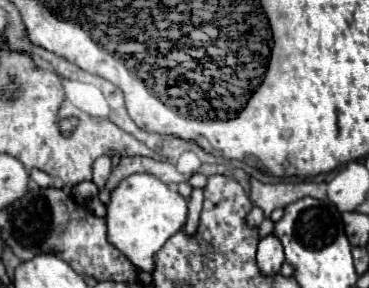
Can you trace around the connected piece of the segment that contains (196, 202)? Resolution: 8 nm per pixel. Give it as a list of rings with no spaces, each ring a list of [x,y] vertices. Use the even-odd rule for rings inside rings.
[[[194,187],[190,197],[186,199],[188,203],[188,221],[186,221],[186,231],[192,235],[196,233],[196,225],[198,225],[198,219],[200,219],[200,211],[202,211],[202,201],[204,201],[204,195],[202,195],[202,189]]]

